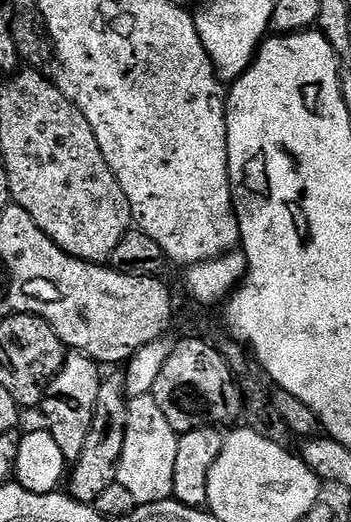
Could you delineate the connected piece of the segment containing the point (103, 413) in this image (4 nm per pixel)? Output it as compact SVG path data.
M120 373L102 377L99 388L99 400L95 400L95 412L91 420L91 432L87 432L87 440L83 444L83 452L79 455L79 460L72 463L67 474L67 493L76 502L86 504L96 504L99 495L103 493L103 488L111 488L111 484L117 481L117 469L119 468L119 456L123 456L123 436L127 436L127 408L129 398L125 392L125 380Z

